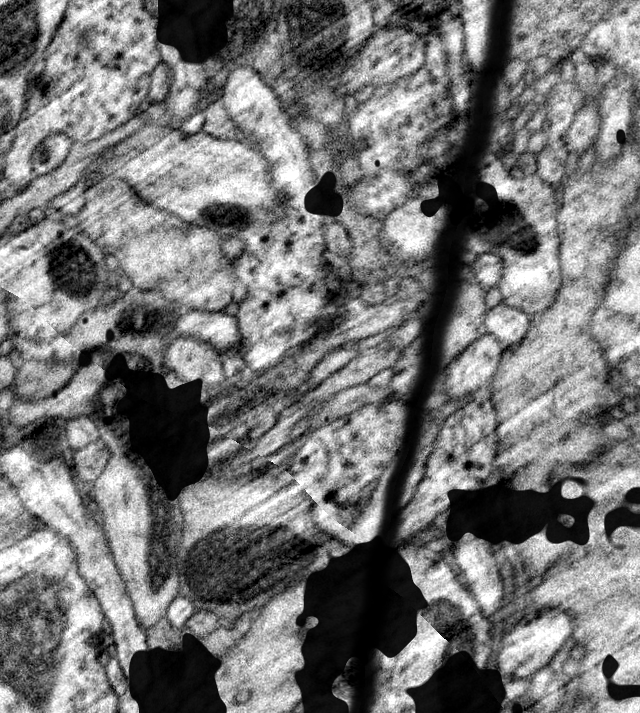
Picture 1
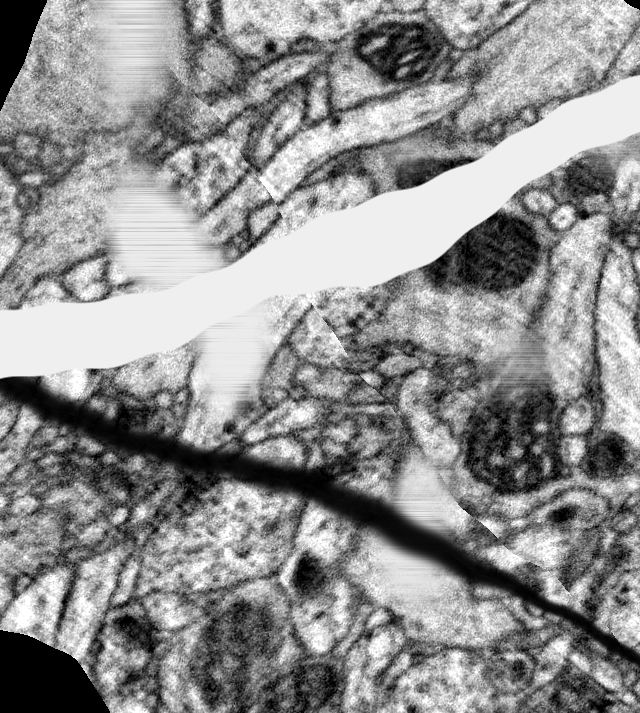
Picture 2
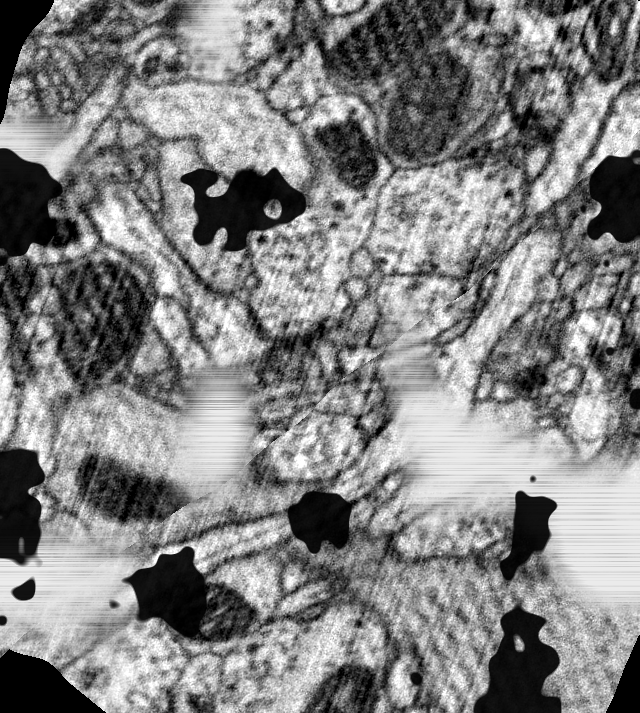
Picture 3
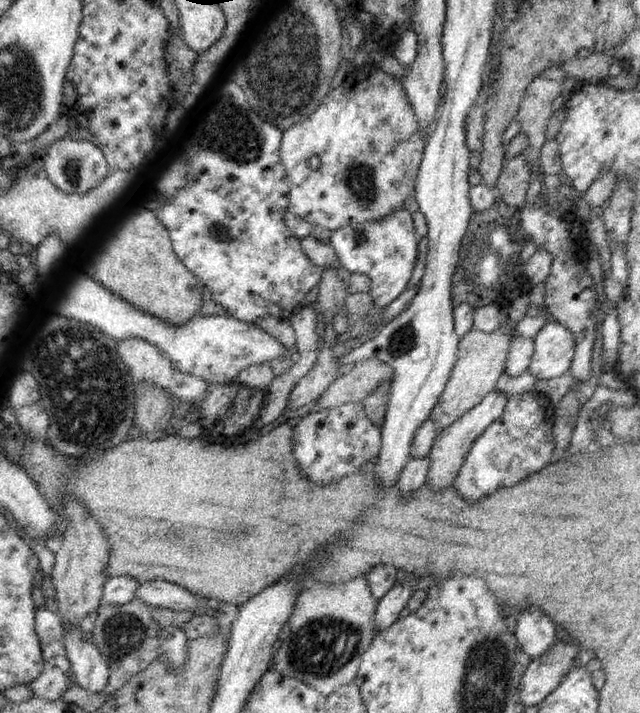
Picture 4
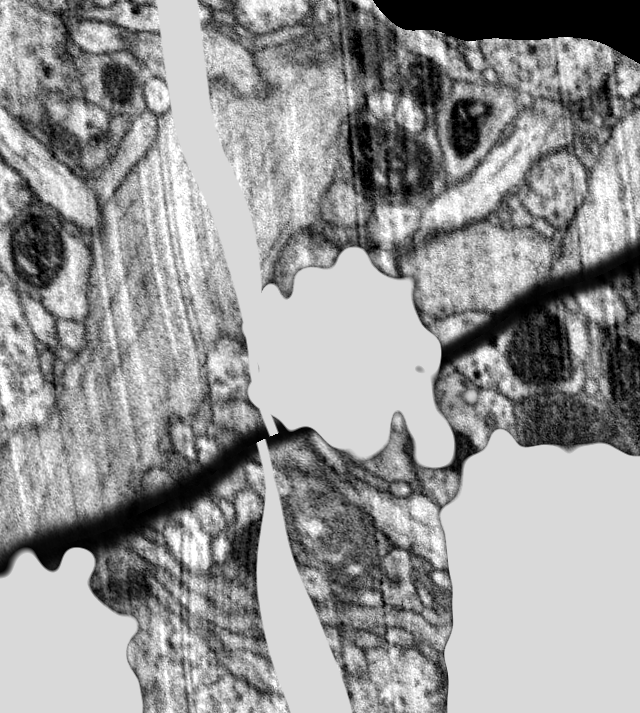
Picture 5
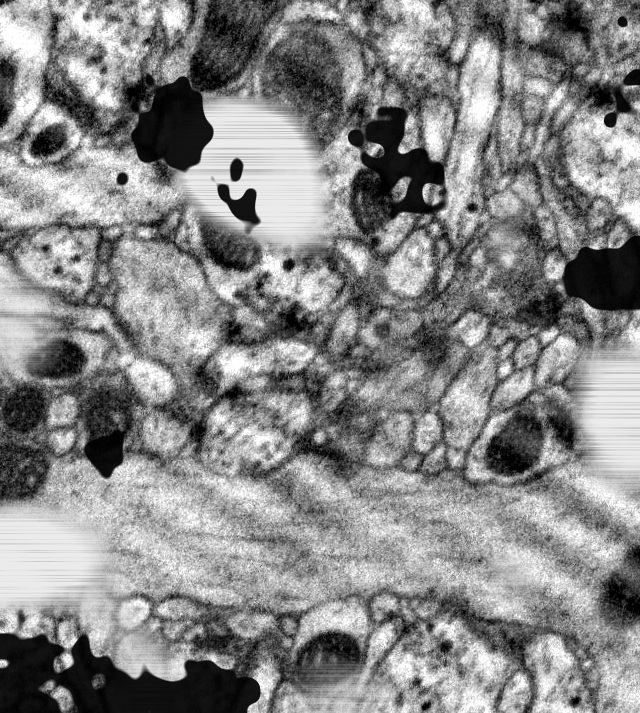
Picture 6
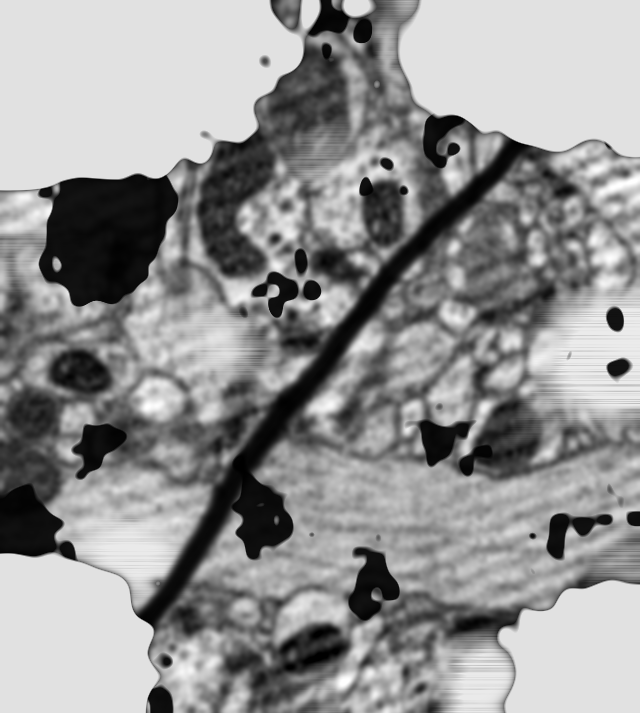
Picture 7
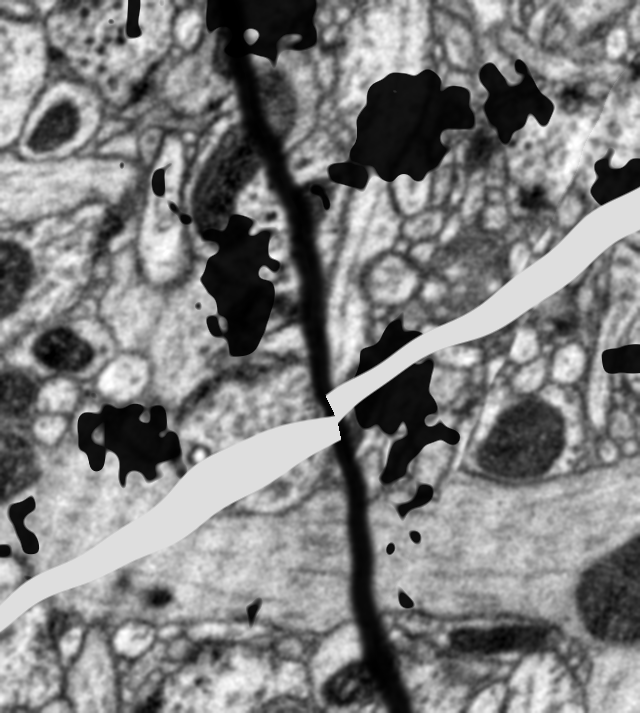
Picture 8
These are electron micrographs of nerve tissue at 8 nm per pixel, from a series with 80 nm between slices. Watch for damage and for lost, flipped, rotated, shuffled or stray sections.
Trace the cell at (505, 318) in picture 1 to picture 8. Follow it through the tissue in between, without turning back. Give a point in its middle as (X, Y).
(569, 365)

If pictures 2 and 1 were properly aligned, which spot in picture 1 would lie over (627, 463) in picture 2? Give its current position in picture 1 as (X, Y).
(23, 438)

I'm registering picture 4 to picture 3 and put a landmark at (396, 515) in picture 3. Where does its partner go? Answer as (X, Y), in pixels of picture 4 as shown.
(444, 472)

